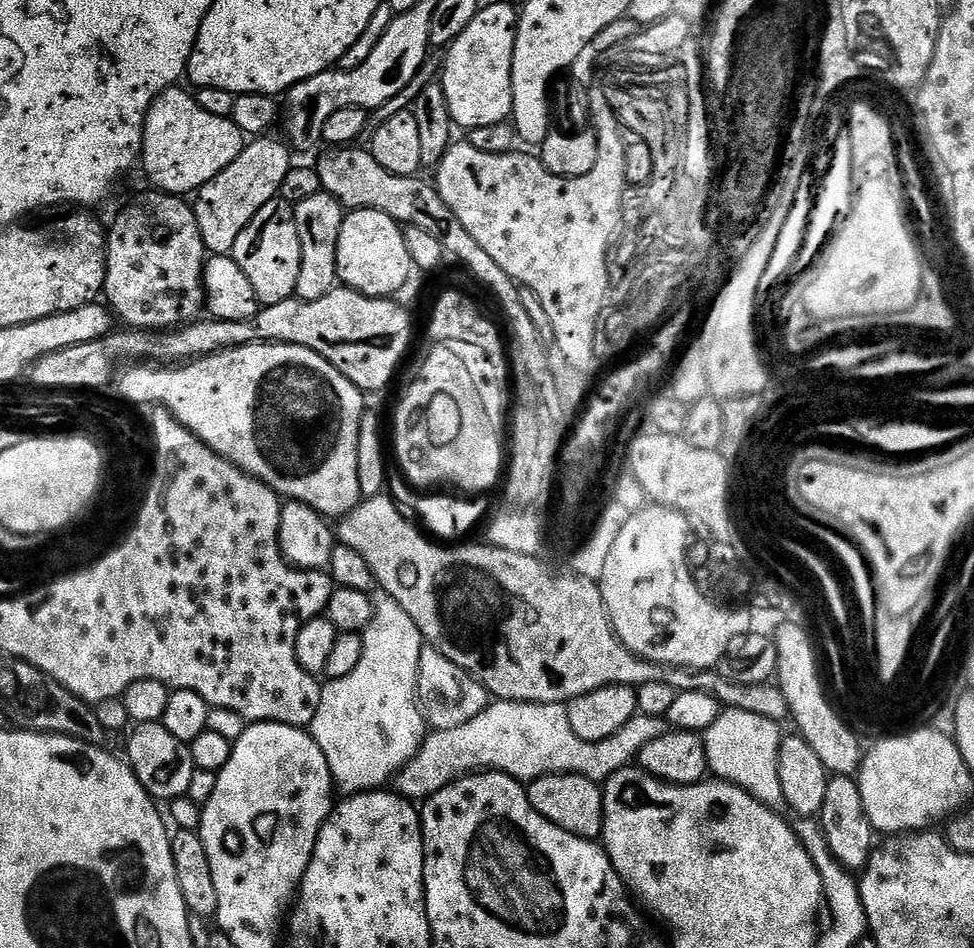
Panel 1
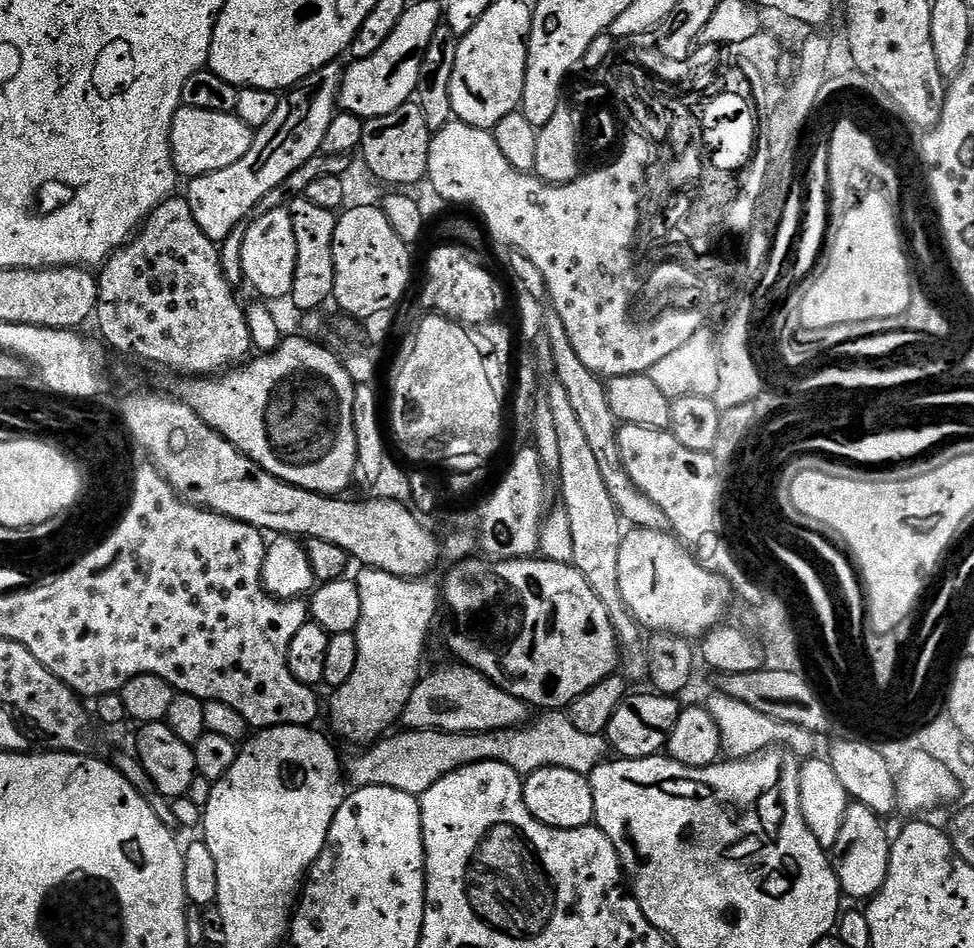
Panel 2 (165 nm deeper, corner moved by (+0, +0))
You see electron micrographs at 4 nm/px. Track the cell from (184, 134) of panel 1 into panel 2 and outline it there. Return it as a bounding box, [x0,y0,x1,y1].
[170,107,253,178]

